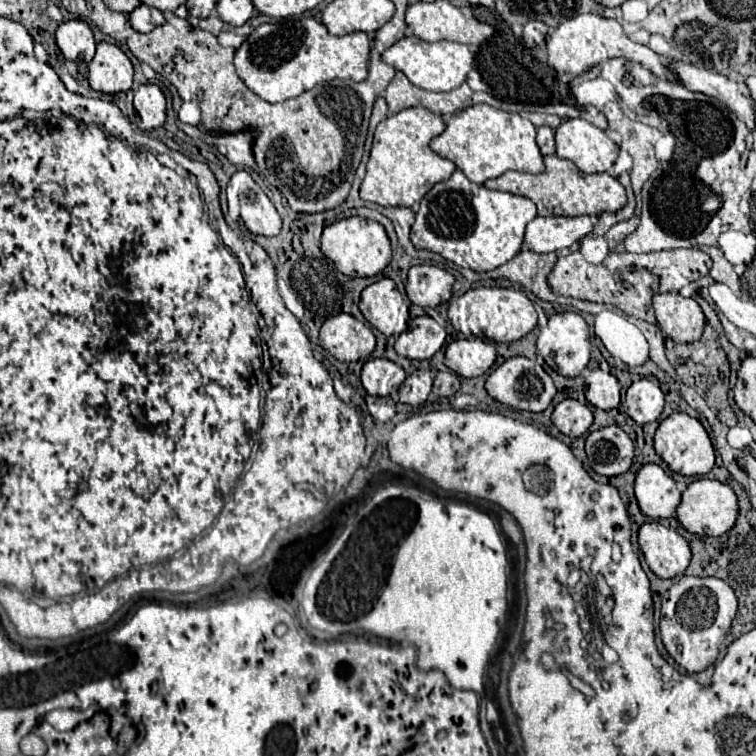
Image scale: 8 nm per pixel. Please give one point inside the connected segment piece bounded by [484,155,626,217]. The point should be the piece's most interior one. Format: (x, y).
(561, 189)

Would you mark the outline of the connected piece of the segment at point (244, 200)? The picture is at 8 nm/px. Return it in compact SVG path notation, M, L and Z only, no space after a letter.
M238 171L230 177L226 195L230 217L234 221L242 219L250 233L264 237L274 237L280 233L282 221L276 207L246 171Z

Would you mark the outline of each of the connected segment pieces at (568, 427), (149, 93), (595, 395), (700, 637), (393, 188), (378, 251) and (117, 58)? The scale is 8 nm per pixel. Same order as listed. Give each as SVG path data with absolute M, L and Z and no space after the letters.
M564 399L552 411L552 423L568 437L580 437L588 431L594 417L592 411L576 399Z
M152 83L140 85L138 91L134 93L134 109L140 117L138 127L142 131L162 127L166 121L166 99L158 85Z
M594 369L586 375L586 399L598 409L614 409L620 403L620 383L614 375Z
M684 575L662 597L660 637L670 657L688 673L700 673L718 659L722 641L726 639L732 619L738 609L738 599L732 587L718 577L688 577Z
M410 107L386 117L374 131L366 177L360 185L360 199L384 207L412 207L432 189L434 183L446 181L456 165L448 159L442 159L428 147L430 139L440 135L444 127L444 119L424 107Z
M346 217L332 225L326 225L322 231L322 253L338 267L338 271L356 277L374 277L382 273L392 259L390 239L384 227L378 221L368 221L360 217Z
M100 43L88 67L88 81L94 91L114 95L120 91L128 91L132 87L132 63L122 53L122 49L112 43Z

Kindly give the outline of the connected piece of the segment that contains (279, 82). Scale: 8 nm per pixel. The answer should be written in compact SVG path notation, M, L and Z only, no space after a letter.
M292 17L256 27L236 49L234 65L244 85L268 103L286 101L330 79L364 81L368 77L370 39L362 31L350 35L330 35L314 17Z

